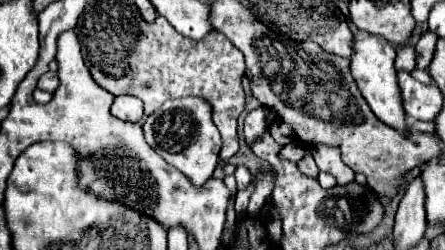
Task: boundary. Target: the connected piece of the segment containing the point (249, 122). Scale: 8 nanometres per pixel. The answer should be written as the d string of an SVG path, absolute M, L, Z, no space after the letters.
M262 108L252 110L244 120L246 144L252 146L252 142L256 142L256 138L262 138L262 134L266 134L266 132L268 132L268 124L266 124L266 118L264 118L264 110Z

